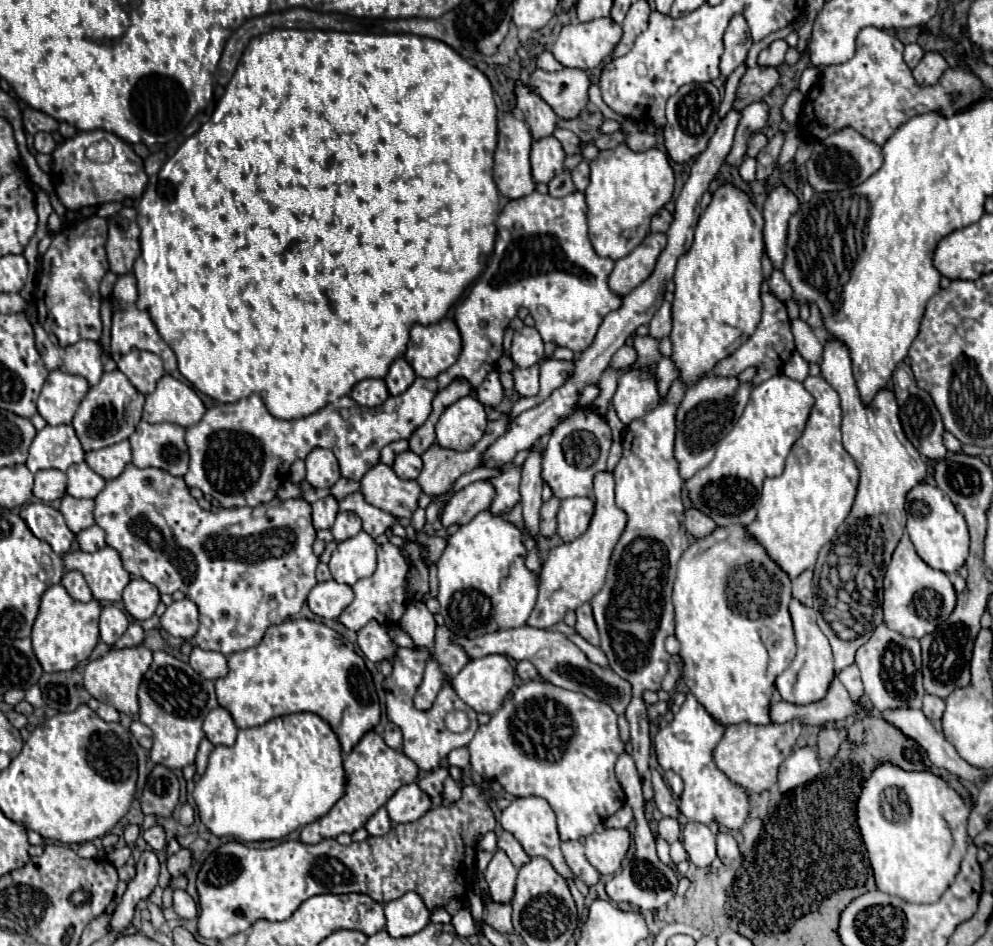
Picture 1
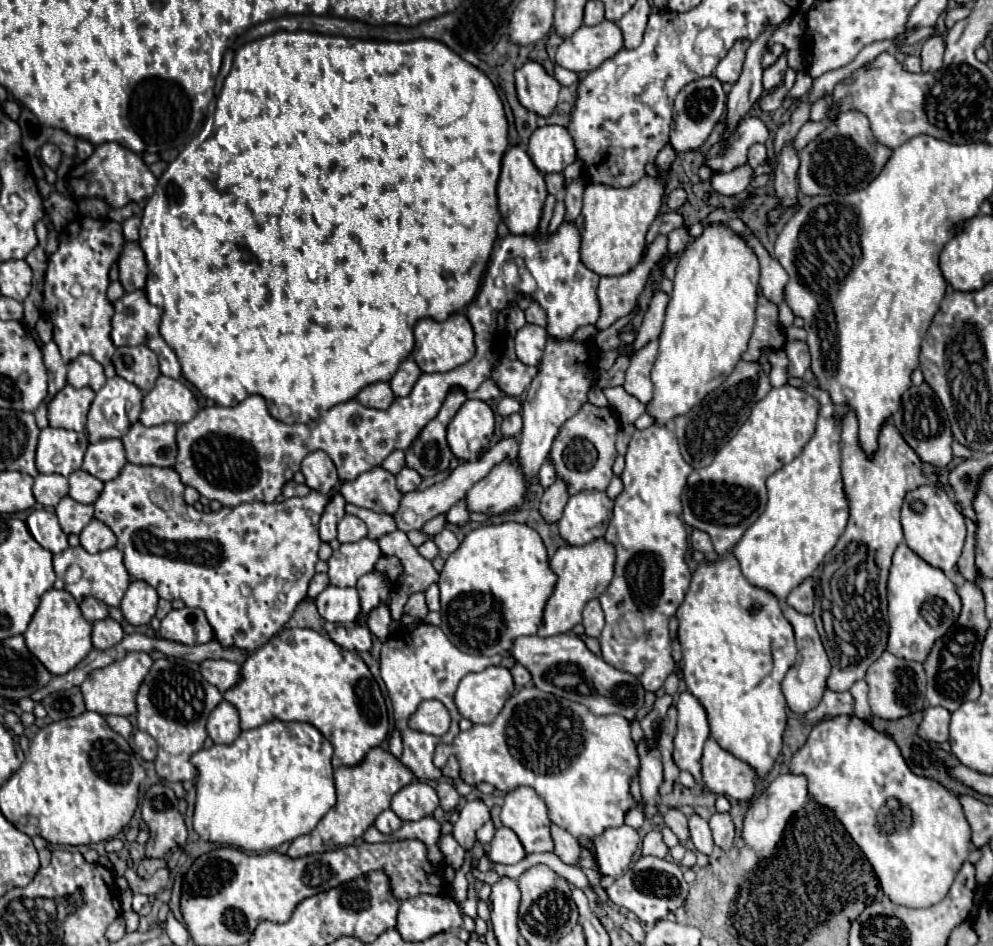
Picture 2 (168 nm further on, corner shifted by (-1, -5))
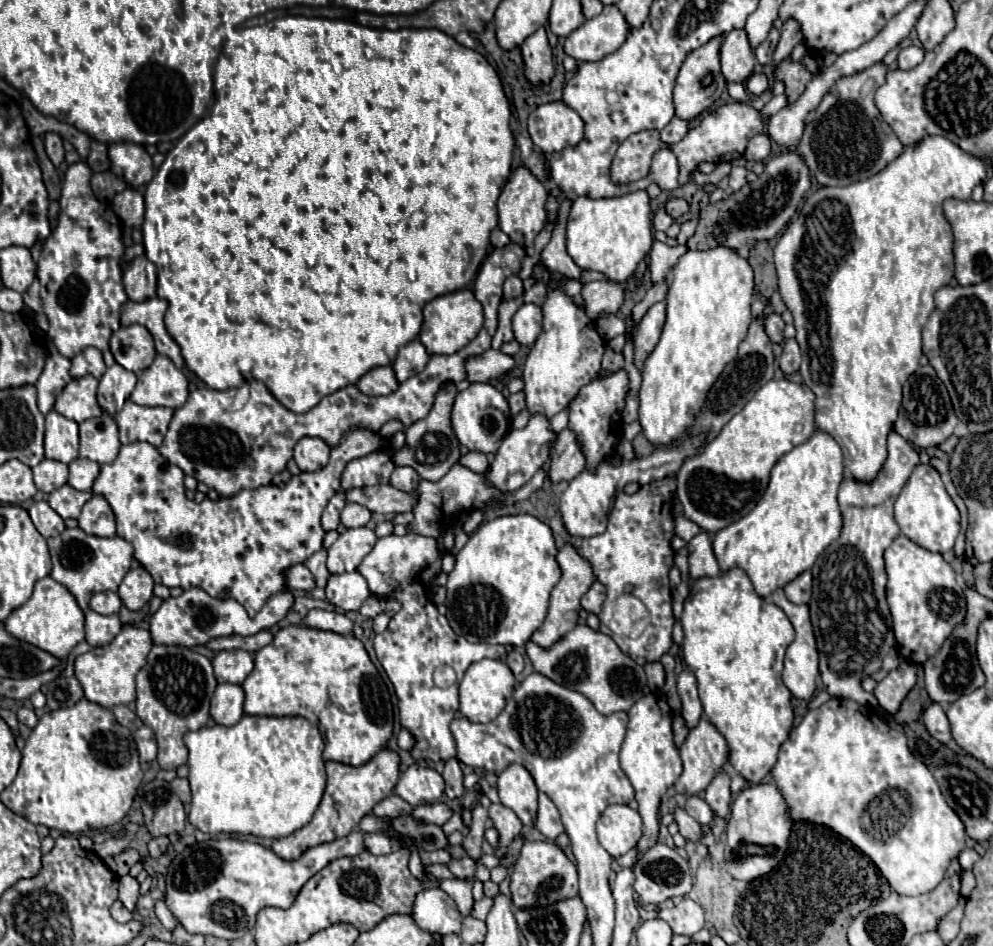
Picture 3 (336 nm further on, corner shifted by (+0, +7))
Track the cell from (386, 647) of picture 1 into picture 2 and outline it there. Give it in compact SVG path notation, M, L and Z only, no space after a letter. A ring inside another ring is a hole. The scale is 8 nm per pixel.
M355 624L351 628L339 626L333 632L329 632L331 640L335 640L339 646L347 650L357 650L357 652L369 652L373 648L371 640L371 630L365 624Z

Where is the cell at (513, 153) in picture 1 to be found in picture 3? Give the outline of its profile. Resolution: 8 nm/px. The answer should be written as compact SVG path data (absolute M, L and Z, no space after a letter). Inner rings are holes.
M524 166L514 170L512 176L508 178L502 194L500 194L500 200L498 200L498 226L502 228L504 234L508 234L510 242L522 246L522 248L528 248L534 244L536 236L540 234L540 230L544 228L546 224L546 210L544 210L544 204L546 204L546 188L544 184L540 184L530 170L526 170Z

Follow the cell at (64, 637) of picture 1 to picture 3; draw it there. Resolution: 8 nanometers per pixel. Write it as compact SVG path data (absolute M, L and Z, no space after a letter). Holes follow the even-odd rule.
M46 576L36 582L30 600L16 608L4 620L4 630L10 636L34 644L36 648L46 650L56 658L66 658L70 650L84 640L84 612L80 610L78 602L74 602L74 596L62 584Z

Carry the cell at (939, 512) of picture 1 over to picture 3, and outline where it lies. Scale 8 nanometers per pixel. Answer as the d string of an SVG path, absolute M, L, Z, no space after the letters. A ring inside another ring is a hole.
M918 464L906 486L902 488L896 504L894 504L894 518L906 538L916 542L918 546L930 550L930 552L940 552L946 554L952 550L956 536L960 534L960 512L952 498L948 496L940 474L930 466L930 464Z

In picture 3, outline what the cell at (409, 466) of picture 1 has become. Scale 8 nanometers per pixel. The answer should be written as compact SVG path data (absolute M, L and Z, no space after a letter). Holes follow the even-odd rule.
M408 466L396 468L394 474L392 474L392 478L390 478L390 486L398 488L398 490L402 490L406 494L412 494L416 490L418 482L420 482L420 478L418 478L416 470L410 470Z

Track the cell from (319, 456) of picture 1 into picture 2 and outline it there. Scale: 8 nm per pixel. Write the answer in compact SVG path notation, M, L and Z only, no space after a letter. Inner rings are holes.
M321 450L311 452L303 460L301 472L305 476L305 484L311 490L319 492L319 494L329 494L331 490L335 490L341 484L333 460L325 452L321 452Z

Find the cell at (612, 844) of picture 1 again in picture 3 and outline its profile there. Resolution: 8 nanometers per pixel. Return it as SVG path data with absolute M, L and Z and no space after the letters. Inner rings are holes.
M624 804L608 806L598 820L598 840L612 858L630 852L642 834L642 818Z

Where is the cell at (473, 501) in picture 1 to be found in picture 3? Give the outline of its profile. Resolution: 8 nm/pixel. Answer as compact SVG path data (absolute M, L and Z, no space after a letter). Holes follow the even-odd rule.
M532 414L528 424L522 430L510 430L502 440L500 450L494 454L494 462L490 464L488 482L498 486L502 492L514 492L524 486L534 472L550 458L552 442L556 442L556 432L550 430L550 422L544 414Z

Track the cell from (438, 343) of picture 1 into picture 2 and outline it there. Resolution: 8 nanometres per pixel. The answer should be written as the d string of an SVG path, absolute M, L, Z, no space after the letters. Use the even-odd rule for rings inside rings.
M453 314L445 322L435 322L435 320L419 320L413 328L415 332L415 348L411 352L411 358L417 362L419 370L425 374L433 372L449 372L467 360L473 358L475 354L475 344L473 344L473 330L471 324L467 322L465 314Z

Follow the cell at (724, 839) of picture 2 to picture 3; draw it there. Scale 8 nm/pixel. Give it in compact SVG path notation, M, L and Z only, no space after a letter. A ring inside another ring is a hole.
M720 770L708 784L708 788L704 790L704 800L708 802L712 812L716 812L722 818L728 816L728 812L730 812L730 778L724 770Z

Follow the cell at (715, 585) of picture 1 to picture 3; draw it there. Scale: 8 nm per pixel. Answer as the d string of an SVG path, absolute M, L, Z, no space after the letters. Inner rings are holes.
M734 568L724 576L720 574L718 578L694 580L690 596L684 602L684 612L680 620L684 628L684 662L698 680L700 700L708 720L726 738L728 762L750 784L760 784L776 764L778 750L788 738L794 722L792 694L784 686L780 676L784 652L794 640L794 628L788 616L776 604L766 602L754 592L750 578L740 568Z

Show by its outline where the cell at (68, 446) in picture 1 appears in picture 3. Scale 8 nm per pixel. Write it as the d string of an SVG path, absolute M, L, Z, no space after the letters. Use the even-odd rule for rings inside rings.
M58 412L46 414L46 458L58 462L72 462L78 456L78 424Z

